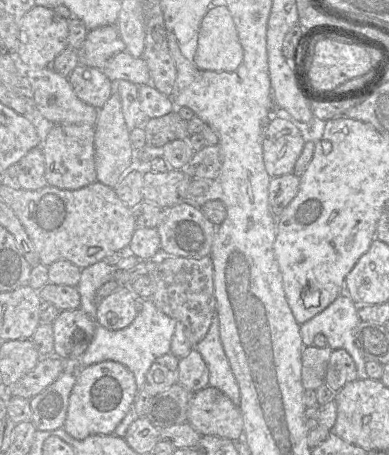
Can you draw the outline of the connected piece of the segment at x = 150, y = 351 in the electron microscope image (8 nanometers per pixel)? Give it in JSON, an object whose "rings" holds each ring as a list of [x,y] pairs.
{"rings":[[[147,299],[144,301],[142,310],[128,327],[120,330],[109,330],[100,325],[96,326],[93,339],[81,355],[83,368],[107,360],[119,362],[133,373],[138,394],[153,362],[158,357],[170,353],[171,340],[176,324],[175,319],[164,314],[151,299]]]}

